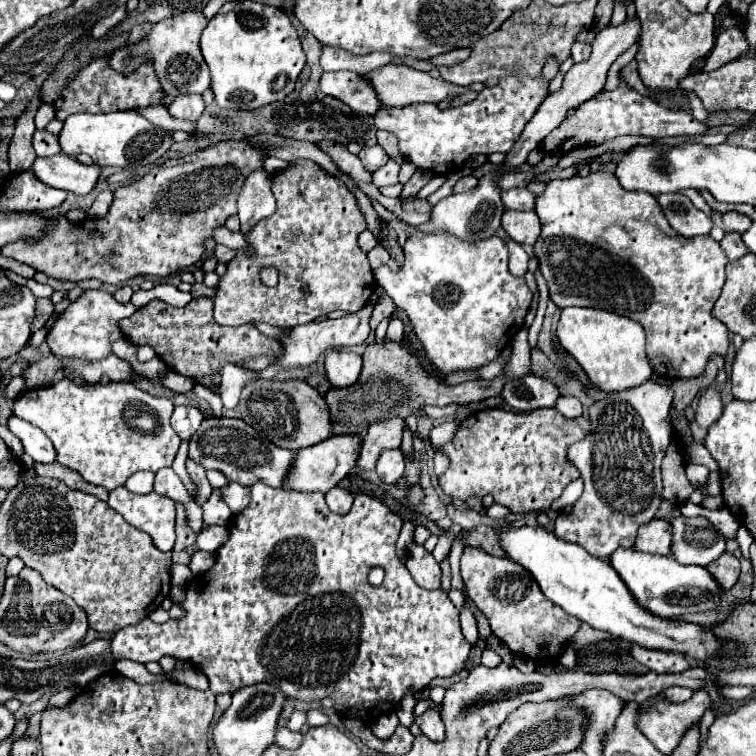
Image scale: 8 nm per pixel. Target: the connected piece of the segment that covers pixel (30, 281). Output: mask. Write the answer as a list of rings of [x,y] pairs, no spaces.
[[[8,269],[3,270],[4,274],[11,281],[17,283],[17,285],[28,287],[37,298],[50,298],[51,295],[54,293],[54,289],[49,285],[37,283],[33,278],[24,278]]]

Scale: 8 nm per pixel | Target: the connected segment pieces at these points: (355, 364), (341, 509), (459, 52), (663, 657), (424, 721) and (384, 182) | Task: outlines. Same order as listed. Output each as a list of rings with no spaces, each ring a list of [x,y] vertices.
[[[331,351],[325,357],[325,371],[333,387],[349,387],[359,379],[361,355],[349,351]]]
[[[335,487],[331,491],[325,493],[325,501],[329,505],[329,509],[337,515],[345,515],[349,509],[351,509],[351,503],[353,503],[353,493],[347,491],[347,489],[341,489],[341,487]]]
[[[453,49],[453,51],[449,51],[449,53],[431,57],[429,61],[431,61],[435,67],[441,67],[441,65],[457,65],[457,63],[461,63],[461,61],[467,59],[467,57],[469,57],[469,49]]]
[[[631,645],[629,653],[635,661],[639,661],[655,673],[681,673],[689,669],[689,663],[683,659],[683,655],[671,655],[673,651],[649,651],[647,647]]]
[[[427,709],[421,717],[417,717],[415,719],[415,723],[419,725],[419,729],[421,729],[421,733],[423,735],[427,735],[429,739],[443,739],[445,737],[445,727],[443,727],[443,721],[441,721],[441,717],[439,717],[439,711],[435,711],[435,709]]]
[[[389,159],[388,162],[373,173],[373,184],[377,187],[391,186],[399,182],[400,165]]]

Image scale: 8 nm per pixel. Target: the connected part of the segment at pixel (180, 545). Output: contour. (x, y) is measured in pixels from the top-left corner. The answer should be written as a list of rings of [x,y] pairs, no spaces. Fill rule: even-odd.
[[[177,503],[177,523],[175,523],[175,533],[177,533],[177,543],[175,543],[173,551],[183,551],[183,549],[193,547],[197,533],[191,531],[191,529],[187,527],[187,513],[185,513],[183,503]]]

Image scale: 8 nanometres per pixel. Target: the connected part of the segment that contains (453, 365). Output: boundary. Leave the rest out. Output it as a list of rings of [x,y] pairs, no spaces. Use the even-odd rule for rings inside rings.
[[[413,231],[403,245],[405,263],[397,272],[392,272],[387,265],[381,266],[375,278],[395,305],[405,309],[411,319],[411,325],[423,343],[427,359],[443,373],[453,371],[475,371],[483,369],[489,359],[509,345],[513,333],[523,327],[525,315],[531,305],[531,291],[525,285],[523,277],[513,277],[507,269],[507,245],[499,237],[489,237],[479,243],[465,243],[461,239],[449,237],[445,233],[419,233]]]

